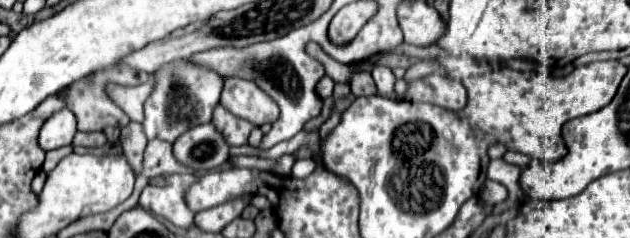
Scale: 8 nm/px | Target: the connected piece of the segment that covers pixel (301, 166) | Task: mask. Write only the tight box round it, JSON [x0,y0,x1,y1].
[293,159,317,179]

